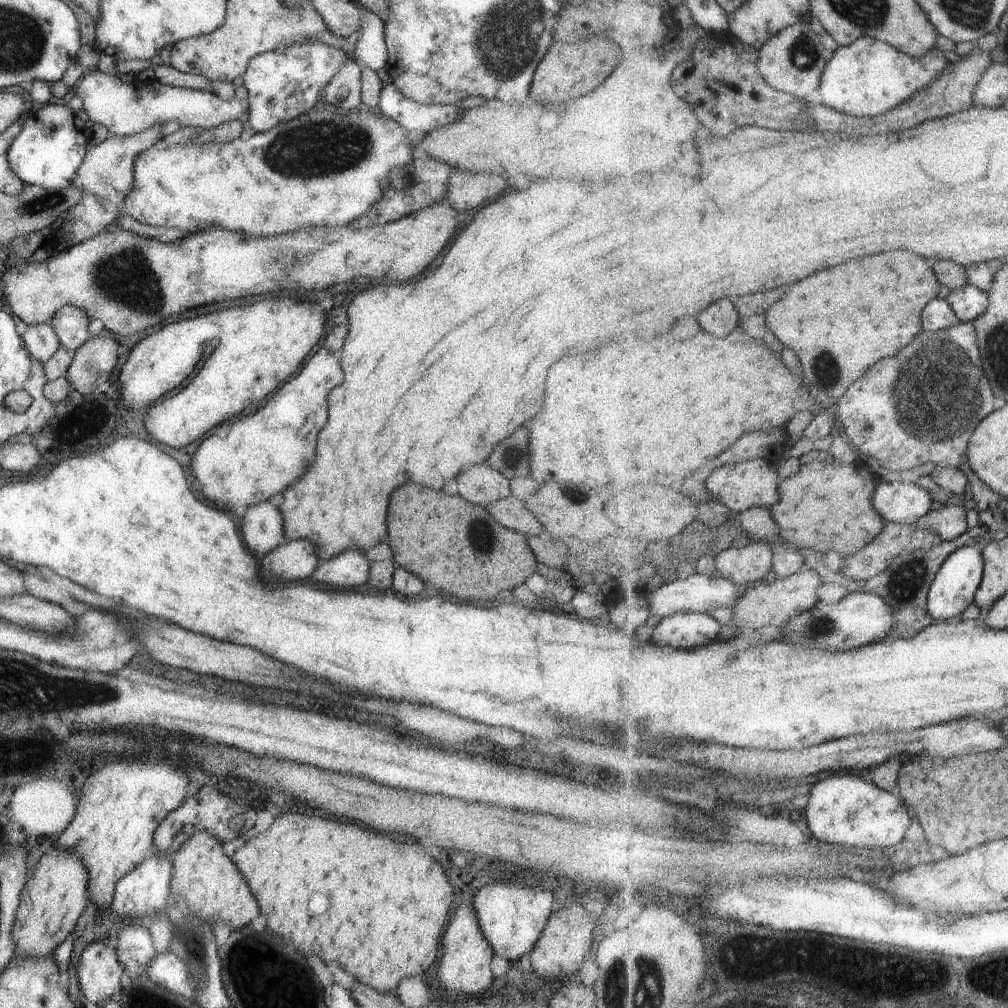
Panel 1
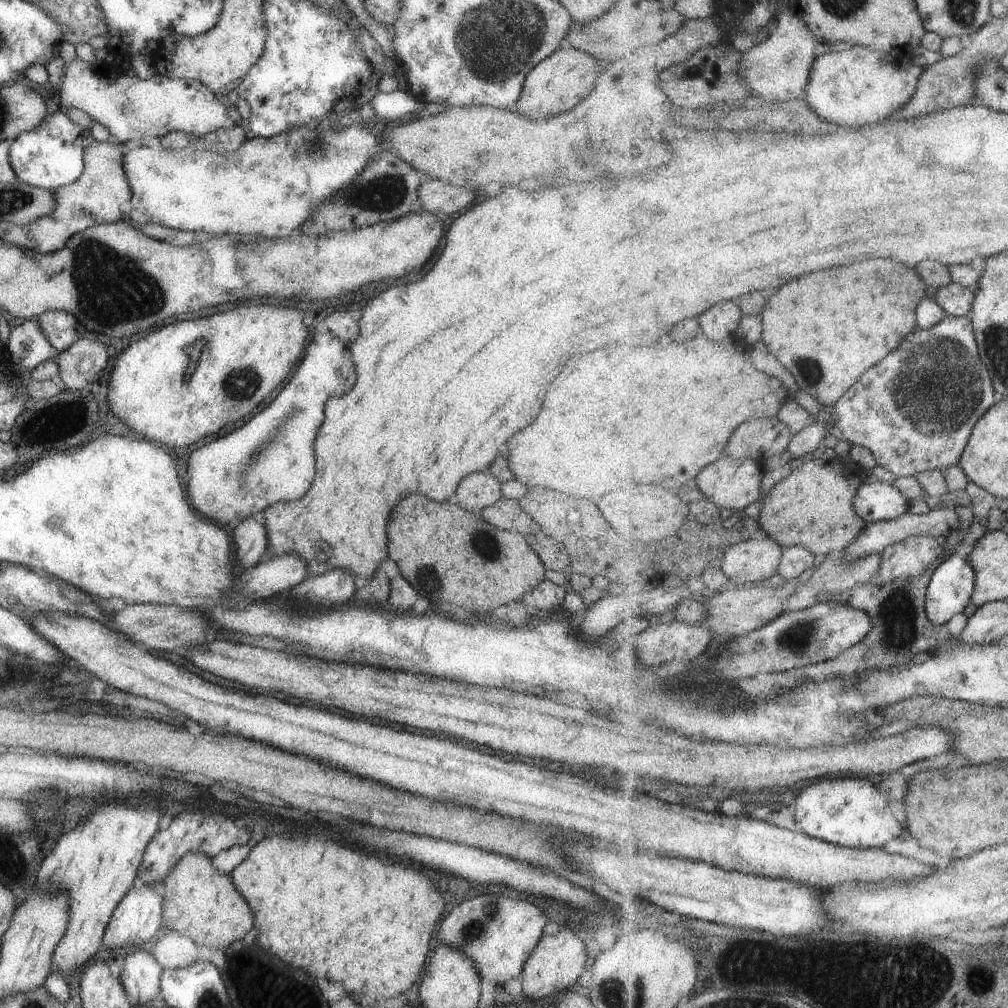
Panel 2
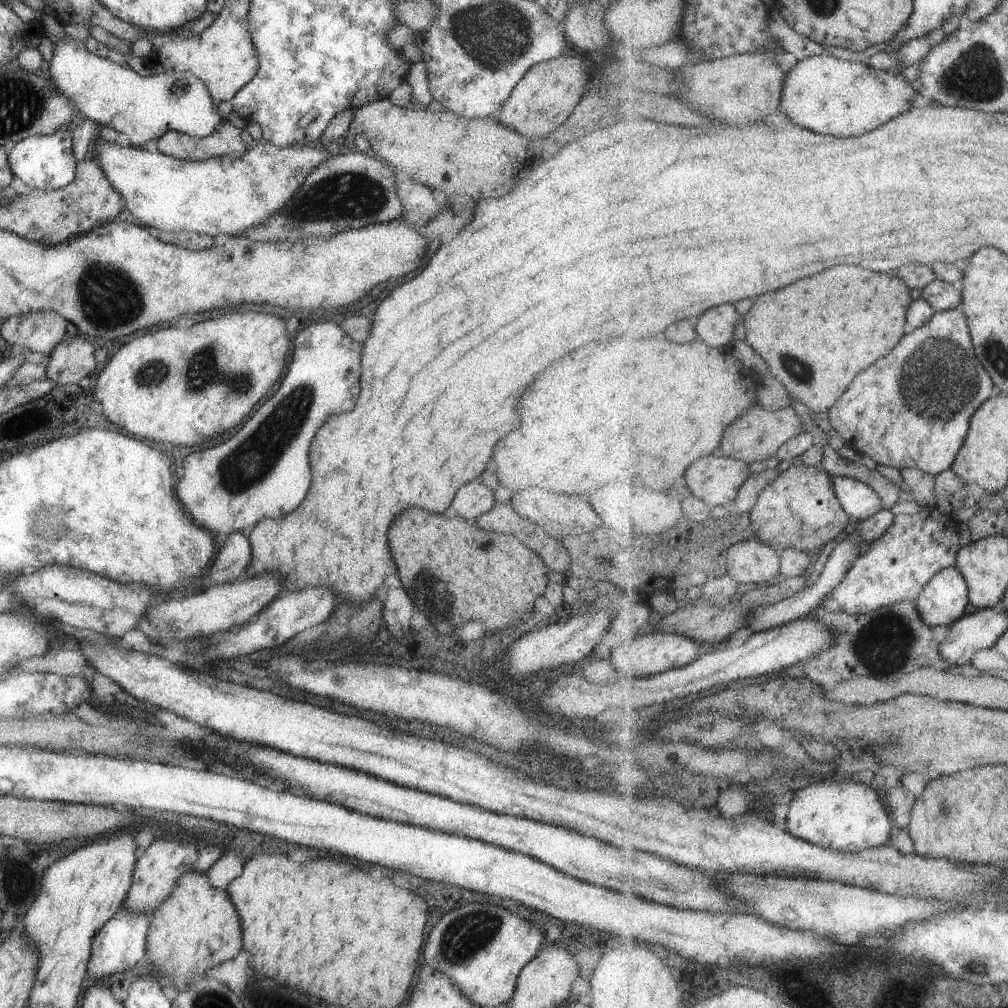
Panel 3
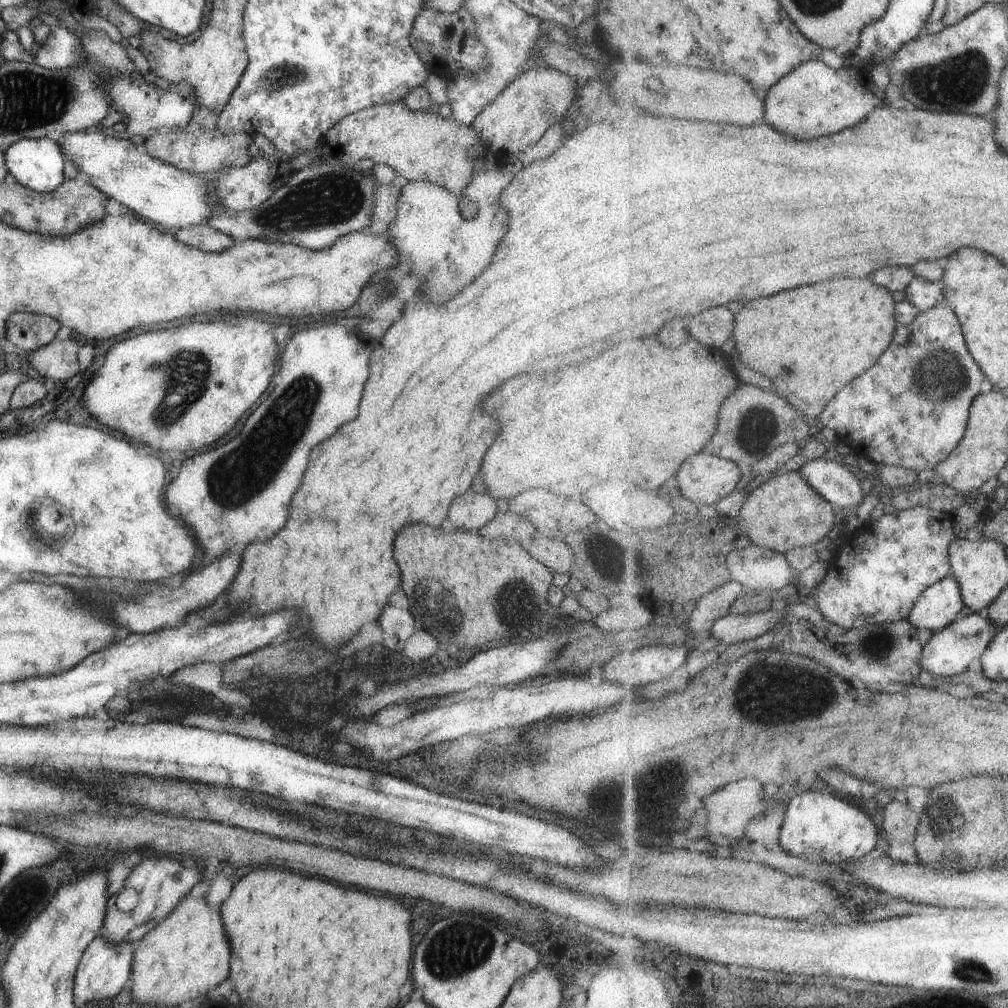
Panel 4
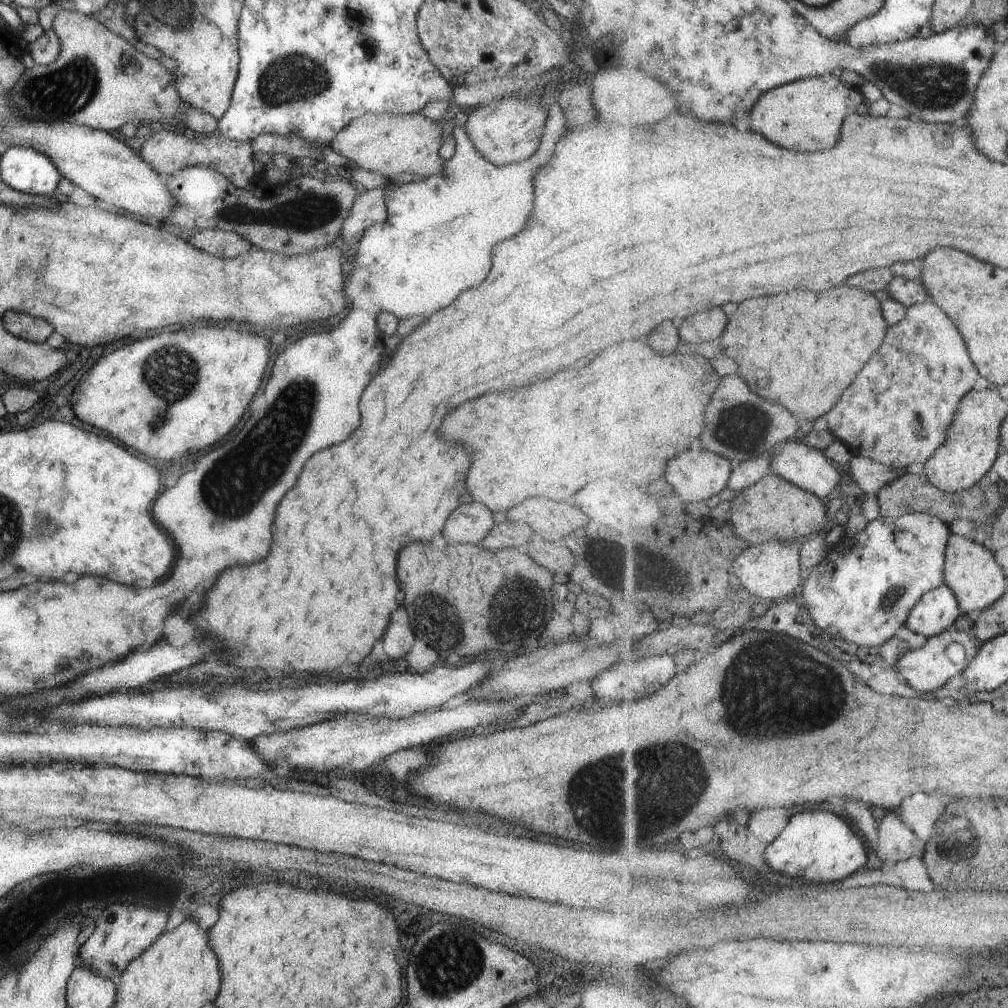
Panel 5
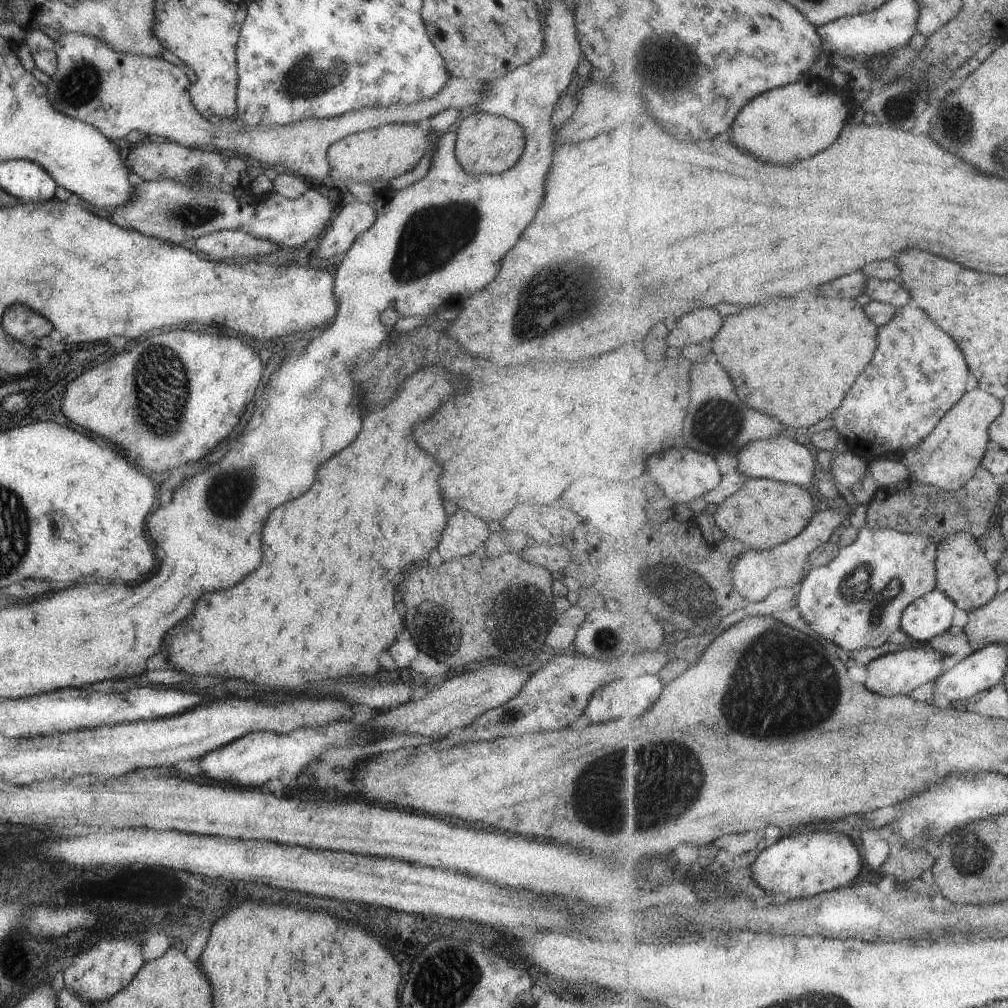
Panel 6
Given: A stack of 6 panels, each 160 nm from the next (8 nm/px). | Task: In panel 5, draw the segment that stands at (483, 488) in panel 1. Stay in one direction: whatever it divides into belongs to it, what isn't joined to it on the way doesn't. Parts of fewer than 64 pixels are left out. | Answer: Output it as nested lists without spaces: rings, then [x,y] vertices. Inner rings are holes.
[[[467,502],[458,504],[443,525],[441,536],[447,545],[469,543],[477,546],[494,525],[492,512],[483,504]]]

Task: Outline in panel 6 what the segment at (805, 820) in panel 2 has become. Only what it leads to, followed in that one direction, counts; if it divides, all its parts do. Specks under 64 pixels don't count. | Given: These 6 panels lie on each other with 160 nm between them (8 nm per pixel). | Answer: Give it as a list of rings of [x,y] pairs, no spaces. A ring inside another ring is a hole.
[[[816,827],[801,828],[795,834],[781,838],[764,849],[752,865],[751,878],[767,895],[773,898],[784,895],[788,900],[804,899],[842,889],[861,874],[864,860],[848,836],[821,831]]]

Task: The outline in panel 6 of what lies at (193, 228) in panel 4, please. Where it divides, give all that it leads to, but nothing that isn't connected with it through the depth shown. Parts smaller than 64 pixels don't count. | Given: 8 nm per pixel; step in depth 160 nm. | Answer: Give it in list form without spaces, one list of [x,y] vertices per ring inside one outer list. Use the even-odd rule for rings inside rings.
[[[222,230],[201,235],[195,239],[198,252],[209,261],[259,258],[279,249],[274,242],[258,239],[239,230]]]

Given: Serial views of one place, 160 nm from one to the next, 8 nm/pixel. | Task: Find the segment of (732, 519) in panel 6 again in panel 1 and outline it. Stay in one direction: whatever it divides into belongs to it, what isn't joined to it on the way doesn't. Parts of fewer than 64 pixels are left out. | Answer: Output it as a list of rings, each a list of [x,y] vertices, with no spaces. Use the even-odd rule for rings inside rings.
[[[812,461],[803,465],[800,472],[780,481],[781,500],[769,510],[781,529],[780,536],[787,542],[795,544],[799,550],[827,554],[834,550],[844,557],[861,552],[873,538],[883,530],[883,520],[875,512],[871,498],[875,494],[880,479],[861,461],[855,464],[831,464]]]

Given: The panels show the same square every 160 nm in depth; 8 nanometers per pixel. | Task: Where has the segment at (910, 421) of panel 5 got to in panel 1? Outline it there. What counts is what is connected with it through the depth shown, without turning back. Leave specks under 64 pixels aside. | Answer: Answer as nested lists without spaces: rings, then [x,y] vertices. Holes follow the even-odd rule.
[[[961,321],[947,330],[924,331],[918,338],[923,346],[919,352],[927,352],[927,358],[911,354],[915,364],[923,360],[919,368],[901,364],[909,358],[903,350],[895,358],[877,362],[836,401],[845,438],[859,453],[877,458],[888,470],[904,472],[928,463],[959,466],[975,430],[995,410],[995,394],[981,364],[972,323]]]

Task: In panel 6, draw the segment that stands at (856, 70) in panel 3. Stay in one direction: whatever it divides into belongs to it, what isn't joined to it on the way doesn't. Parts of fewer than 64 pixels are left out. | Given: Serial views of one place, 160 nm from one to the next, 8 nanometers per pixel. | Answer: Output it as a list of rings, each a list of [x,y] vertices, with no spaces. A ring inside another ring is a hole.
[[[804,76],[797,82],[779,87],[755,97],[743,112],[739,113],[731,140],[747,154],[761,158],[763,162],[791,164],[805,160],[827,150],[842,135],[849,108],[838,94],[839,90],[829,79]]]

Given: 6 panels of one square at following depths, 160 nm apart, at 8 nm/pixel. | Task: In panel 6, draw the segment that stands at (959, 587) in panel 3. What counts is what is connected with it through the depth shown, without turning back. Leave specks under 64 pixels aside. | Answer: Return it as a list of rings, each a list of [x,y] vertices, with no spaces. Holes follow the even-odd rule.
[[[938,588],[916,600],[904,612],[902,630],[916,641],[929,644],[953,626],[958,605]]]

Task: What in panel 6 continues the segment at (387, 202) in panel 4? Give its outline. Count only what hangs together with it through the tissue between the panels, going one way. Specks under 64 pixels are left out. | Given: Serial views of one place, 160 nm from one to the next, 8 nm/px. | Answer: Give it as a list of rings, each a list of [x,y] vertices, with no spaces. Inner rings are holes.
[[[357,200],[344,204],[318,240],[317,258],[327,260],[337,254],[345,254],[355,237],[371,226],[376,215],[374,206],[373,203]]]

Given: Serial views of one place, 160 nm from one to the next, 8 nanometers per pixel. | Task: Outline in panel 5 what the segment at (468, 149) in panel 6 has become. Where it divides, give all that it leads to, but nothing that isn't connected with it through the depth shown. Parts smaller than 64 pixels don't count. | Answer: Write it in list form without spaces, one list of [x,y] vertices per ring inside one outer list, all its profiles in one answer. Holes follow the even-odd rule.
[[[501,97],[491,104],[468,111],[463,128],[479,156],[500,167],[525,160],[535,152],[545,119],[546,112],[532,97]]]

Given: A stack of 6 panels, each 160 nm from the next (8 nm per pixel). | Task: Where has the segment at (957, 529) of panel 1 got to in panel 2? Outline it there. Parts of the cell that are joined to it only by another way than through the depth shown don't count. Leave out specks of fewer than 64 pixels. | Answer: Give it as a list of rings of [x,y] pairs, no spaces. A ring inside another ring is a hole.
[[[949,506],[947,508],[930,509],[928,513],[922,515],[914,515],[911,513],[905,513],[899,516],[899,518],[892,521],[879,521],[876,523],[867,523],[860,532],[860,535],[855,537],[855,540],[849,544],[847,548],[842,550],[842,557],[845,563],[854,563],[859,558],[865,558],[869,555],[881,555],[882,552],[891,545],[897,544],[907,537],[914,536],[934,536],[934,537],[946,537],[952,530],[960,528],[959,516],[955,512],[954,507]]]

